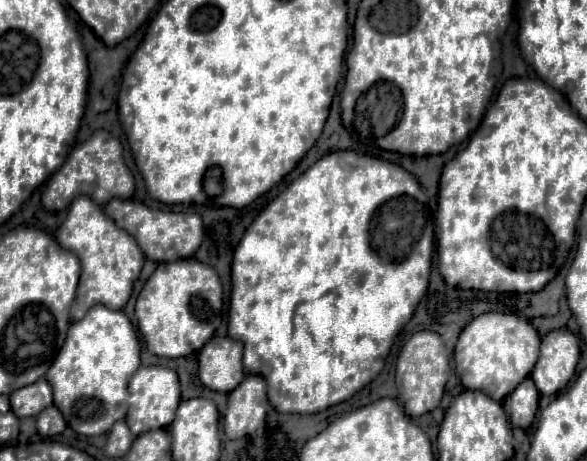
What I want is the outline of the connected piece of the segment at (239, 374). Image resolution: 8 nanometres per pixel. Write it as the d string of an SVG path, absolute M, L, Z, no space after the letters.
M213 336L211 342L207 342L207 346L203 346L203 350L199 352L199 380L217 392L231 392L235 390L235 386L239 386L239 382L245 378L245 370L243 370L243 344L233 340L233 338L221 338L221 336Z

